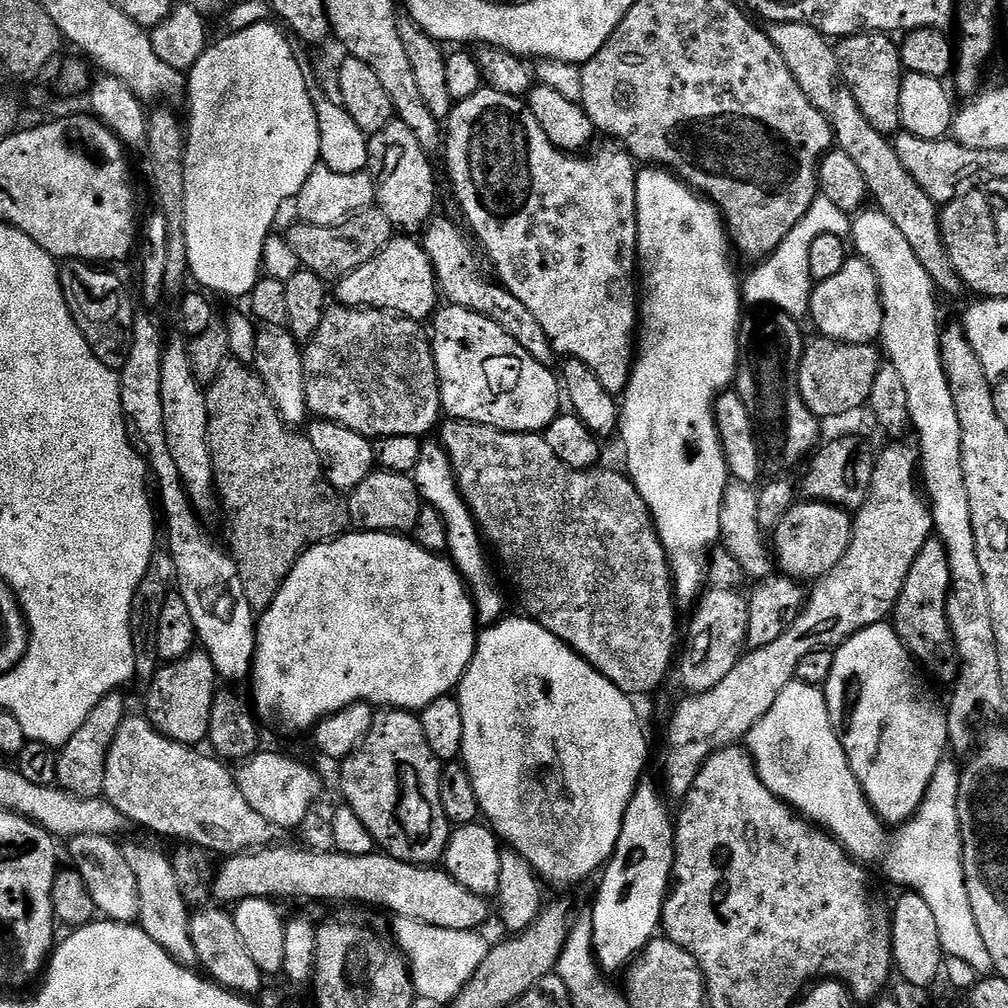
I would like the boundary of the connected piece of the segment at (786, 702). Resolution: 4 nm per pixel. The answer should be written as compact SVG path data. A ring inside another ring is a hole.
M795 679L786 685L782 694L770 706L770 710L748 731L746 751L756 764L762 782L775 796L780 797L800 813L803 819L817 828L824 829L848 851L854 860L884 860L884 868L892 880L897 880L901 889L917 892L926 898L934 919L938 922L938 938L949 957L961 959L972 966L977 974L988 974L993 971L990 950L978 934L974 922L974 910L970 910L970 898L964 885L964 844L960 840L960 819L958 818L958 794L960 793L961 769L956 769L951 762L938 766L932 784L924 801L907 822L899 825L896 841L888 837L889 829L883 820L876 815L870 802L865 798L858 778L850 770L850 762L842 750L842 742L828 713L824 693L815 684L804 684Z

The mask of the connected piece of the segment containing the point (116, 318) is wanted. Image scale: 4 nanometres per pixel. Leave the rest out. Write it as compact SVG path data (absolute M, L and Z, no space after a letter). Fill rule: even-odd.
M69 260L60 268L60 285L74 322L78 330L82 330L98 362L113 370L126 366L126 358L130 358L132 327L136 321L137 309L132 308L132 300L123 282L112 270L82 260Z

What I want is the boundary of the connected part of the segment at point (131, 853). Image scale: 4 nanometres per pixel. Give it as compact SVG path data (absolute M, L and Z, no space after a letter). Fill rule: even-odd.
M124 844L122 848L126 862L138 878L138 898L140 899L139 927L143 928L166 954L185 966L197 963L194 942L190 938L190 906L182 898L182 890L178 890L178 882L174 879L174 866L167 851L155 848L152 844Z

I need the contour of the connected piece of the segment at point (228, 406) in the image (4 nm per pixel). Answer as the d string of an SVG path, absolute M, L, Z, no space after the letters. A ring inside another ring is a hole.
M229 359L222 366L222 370L211 384L207 385L206 395L208 398L208 445L210 446L210 458L212 468L216 472L216 490L219 503L224 504L224 516L228 519L228 544L230 555L236 561L238 574L242 578L242 590L244 597L250 602L253 613L265 612L274 602L278 590L286 582L292 567L296 565L296 559L308 548L313 548L315 544L327 544L330 540L335 540L337 536L344 535L349 531L350 521L348 518L348 506L345 497L336 491L335 486L328 481L324 473L323 463L319 458L318 450L314 448L303 431L297 430L286 423L278 414L274 402L270 398L268 388L264 381L249 365L239 364L237 360Z

